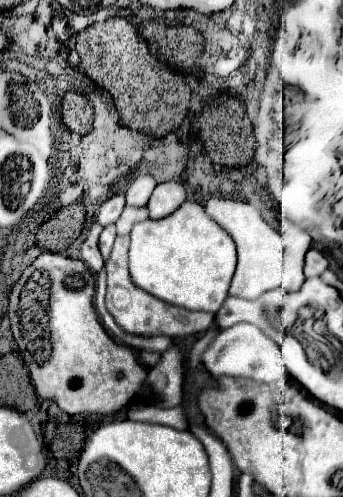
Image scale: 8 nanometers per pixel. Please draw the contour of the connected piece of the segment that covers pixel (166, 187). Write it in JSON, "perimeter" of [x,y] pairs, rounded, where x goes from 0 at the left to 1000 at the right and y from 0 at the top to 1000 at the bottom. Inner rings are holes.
{"perimeter":[[[513,364],[461,368],[431,404],[437,441],[478,441],[501,433],[501,425],[513,425],[536,404],[542,404],[542,380],[531,368]]]}

